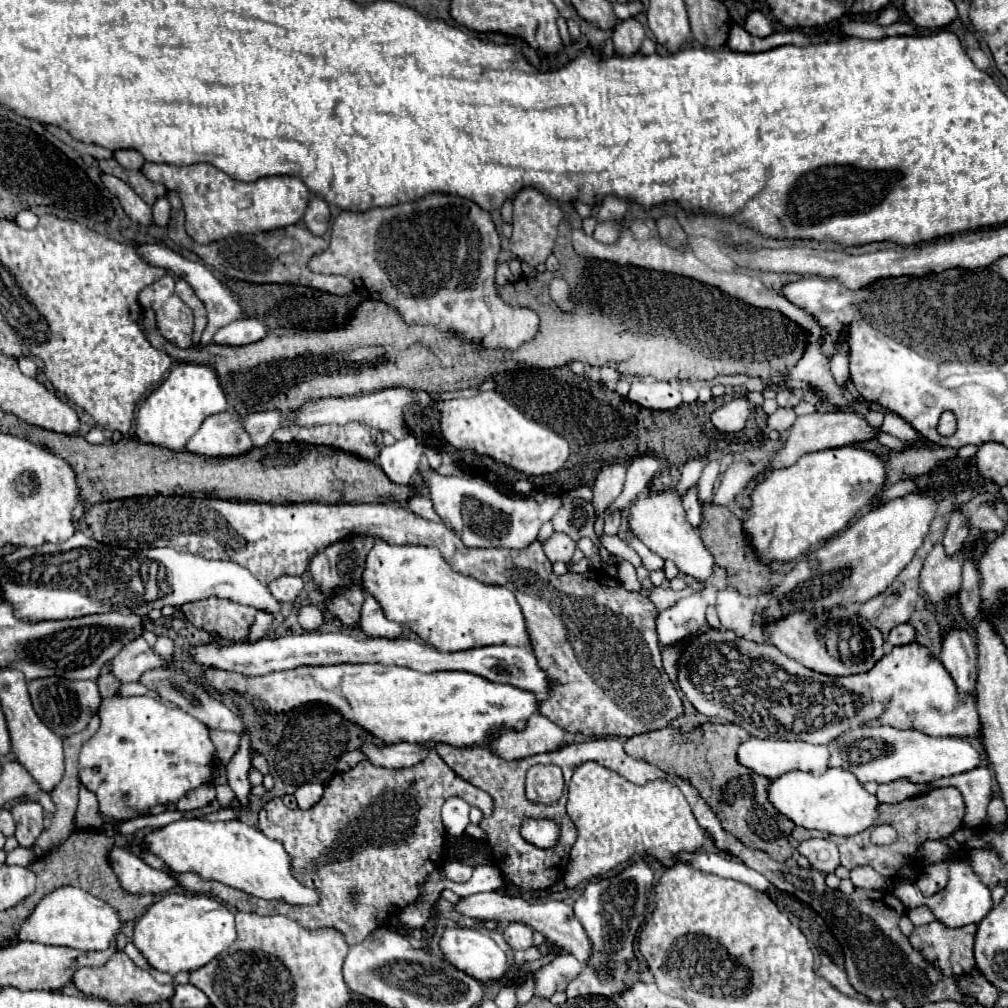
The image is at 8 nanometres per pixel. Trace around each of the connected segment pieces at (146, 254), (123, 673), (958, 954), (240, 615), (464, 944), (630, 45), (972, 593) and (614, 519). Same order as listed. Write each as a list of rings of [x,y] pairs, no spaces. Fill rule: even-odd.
[[[145,244],[145,246],[139,246],[139,254],[141,254],[149,264],[167,268],[167,270],[171,270],[175,276],[181,276],[183,280],[187,280],[187,282],[193,286],[193,290],[195,290],[195,294],[199,296],[199,300],[205,304],[205,308],[207,308],[207,312],[209,312],[209,324],[207,324],[207,328],[203,330],[199,348],[205,348],[207,344],[211,344],[213,334],[215,334],[217,328],[221,328],[221,326],[225,326],[225,324],[229,324],[229,322],[233,322],[233,320],[237,320],[237,318],[243,318],[243,312],[241,312],[241,308],[239,308],[237,298],[235,298],[235,296],[231,294],[231,290],[229,290],[223,282],[219,282],[203,264],[185,260],[183,256],[175,254],[175,252],[169,250],[169,248],[163,248],[163,246],[149,246],[149,244]]]
[[[143,638],[129,642],[111,662],[111,674],[119,682],[137,682],[149,668],[161,668],[165,662],[147,646]]]
[[[933,922],[933,932],[915,928],[909,936],[911,944],[925,954],[927,960],[935,962],[949,974],[971,974],[975,970],[973,958],[973,936],[977,926],[965,924],[963,928],[947,928],[943,922]]]
[[[221,598],[189,602],[183,604],[179,610],[195,628],[215,632],[217,636],[231,642],[249,638],[249,628],[257,614],[255,608],[247,608]]]
[[[451,928],[445,930],[443,938],[441,938],[441,950],[445,954],[445,958],[459,970],[463,970],[465,974],[473,976],[479,982],[491,982],[491,980],[501,980],[507,972],[511,972],[511,964],[507,960],[509,945],[504,940],[503,936],[493,937],[489,936],[483,930],[471,930],[471,928]],[[494,939],[494,940],[493,940]],[[497,944],[505,950],[501,950]]]
[[[637,18],[623,20],[613,32],[615,52],[621,54],[621,56],[635,54],[635,52],[639,52],[643,38],[645,38],[645,30],[643,30],[643,24]]]
[[[967,560],[963,566],[963,584],[957,596],[963,616],[973,620],[979,614],[979,572],[973,560]]]
[[[615,510],[615,512],[611,512],[611,514],[605,518],[605,522],[609,522],[609,526],[605,528],[605,532],[609,532],[609,534],[617,534],[617,530],[619,530],[619,526],[621,526],[621,520],[623,520],[623,510]]]

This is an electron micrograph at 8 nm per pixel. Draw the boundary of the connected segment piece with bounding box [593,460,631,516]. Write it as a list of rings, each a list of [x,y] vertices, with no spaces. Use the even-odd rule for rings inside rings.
[[[623,460],[623,462],[615,462],[605,466],[593,486],[593,508],[595,508],[595,516],[601,516],[607,512],[607,508],[613,504],[613,500],[621,494],[623,490],[623,482],[625,482],[625,474],[629,468],[631,460]]]

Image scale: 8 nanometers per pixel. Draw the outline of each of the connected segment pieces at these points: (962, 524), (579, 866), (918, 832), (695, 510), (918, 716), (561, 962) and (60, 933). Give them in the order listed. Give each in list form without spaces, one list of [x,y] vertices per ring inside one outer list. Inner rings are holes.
[[[955,510],[951,514],[949,526],[947,526],[947,532],[945,532],[945,538],[943,538],[943,546],[945,546],[947,554],[953,554],[963,546],[969,530],[971,530],[971,524],[969,524],[967,516],[963,516],[961,510]]]
[[[583,762],[575,768],[569,784],[567,814],[577,828],[571,862],[563,874],[567,888],[603,876],[635,856],[655,858],[663,866],[673,866],[677,854],[697,852],[705,844],[703,828],[699,828],[691,806],[673,782],[659,778],[643,786],[631,784],[599,762]]]
[[[937,788],[925,796],[915,796],[897,804],[883,804],[881,806],[881,816],[878,822],[881,824],[890,824],[897,830],[897,840],[893,844],[885,844],[885,846],[875,846],[871,842],[871,830],[865,830],[861,834],[855,836],[827,836],[823,832],[817,830],[805,830],[801,826],[797,826],[795,830],[803,830],[803,838],[831,838],[839,852],[841,852],[841,864],[847,870],[853,870],[857,866],[871,866],[873,870],[877,870],[879,874],[887,876],[887,878],[897,878],[897,872],[903,866],[913,868],[915,866],[915,858],[917,858],[917,850],[925,840],[931,838],[949,838],[957,828],[963,826],[963,816],[965,816],[965,808],[963,808],[963,796],[959,796],[957,788]]]
[[[691,488],[685,496],[685,502],[683,502],[683,508],[687,512],[687,520],[693,524],[693,526],[699,526],[701,520],[703,520],[703,514],[701,514],[701,506],[697,502],[697,490]]]
[[[707,628],[705,632],[701,632],[701,648],[699,636],[693,636],[689,642],[685,642],[685,650],[677,666],[679,666],[677,684],[687,696],[687,700],[701,714],[705,714],[707,718],[711,716],[725,718],[727,722],[745,728],[755,738],[805,740],[811,744],[829,744],[839,734],[877,720],[887,708],[896,708],[886,718],[886,723],[894,728],[905,730],[913,726],[929,736],[959,736],[959,738],[981,736],[981,720],[975,696],[959,692],[951,674],[943,668],[943,664],[935,656],[931,656],[927,646],[921,646],[917,642],[893,646],[889,654],[885,654],[871,670],[863,674],[823,676],[787,658],[771,642],[753,642],[739,638],[733,630]]]
[[[559,954],[555,960],[533,972],[535,996],[551,998],[557,990],[565,990],[567,984],[581,972],[581,968],[583,966],[575,960],[575,956]]]
[[[63,886],[47,894],[35,908],[35,912],[25,920],[15,940],[31,940],[53,946],[69,946],[77,950],[105,950],[121,932],[125,922],[119,912],[107,902],[95,898],[93,894],[75,888]]]

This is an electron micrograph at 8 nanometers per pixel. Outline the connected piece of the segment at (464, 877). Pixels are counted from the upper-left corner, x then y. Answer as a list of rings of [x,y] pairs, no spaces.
[[[451,860],[451,862],[445,864],[443,872],[453,882],[467,882],[471,878],[471,874],[473,874],[473,868],[469,864],[459,862],[459,860]]]

